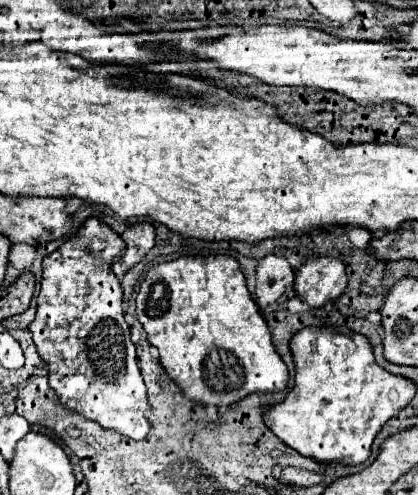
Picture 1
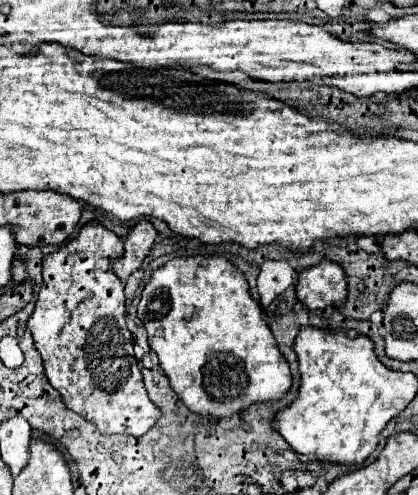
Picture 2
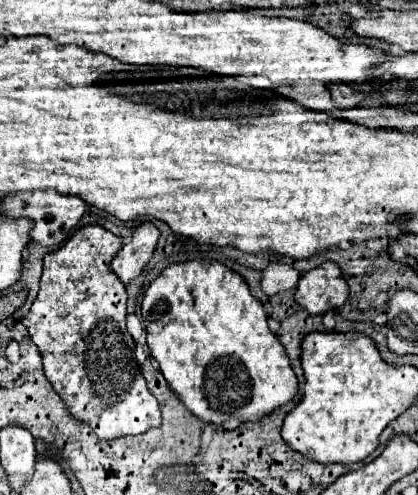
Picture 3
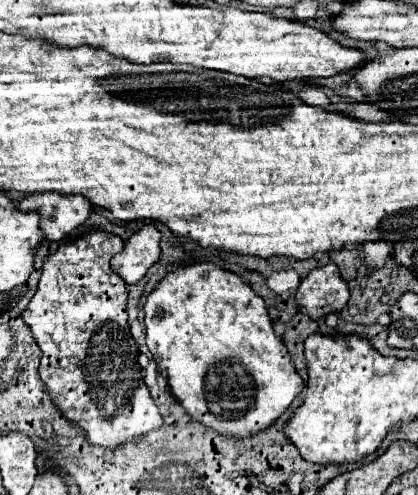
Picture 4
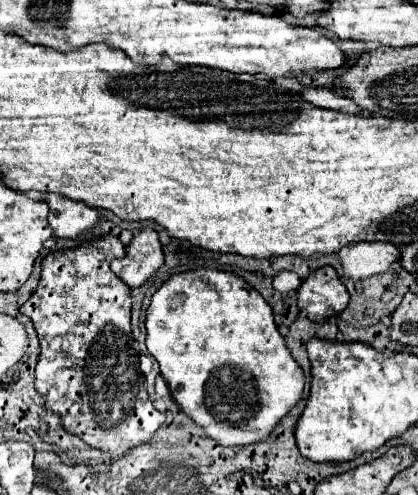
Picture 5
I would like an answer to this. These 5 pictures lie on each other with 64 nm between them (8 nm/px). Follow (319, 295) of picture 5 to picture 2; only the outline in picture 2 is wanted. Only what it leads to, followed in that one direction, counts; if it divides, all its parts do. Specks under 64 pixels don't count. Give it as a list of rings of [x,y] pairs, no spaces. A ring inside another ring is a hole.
[[[322,260],[298,274],[296,284],[298,300],[310,310],[324,310],[326,306],[339,306],[346,300],[347,281],[340,264]]]

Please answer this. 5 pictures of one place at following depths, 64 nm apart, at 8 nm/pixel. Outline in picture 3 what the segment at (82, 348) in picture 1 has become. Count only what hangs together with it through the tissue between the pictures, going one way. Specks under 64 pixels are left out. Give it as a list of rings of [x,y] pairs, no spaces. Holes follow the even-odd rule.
[[[90,224],[90,226],[84,226],[80,228],[72,238],[68,238],[56,252],[52,254],[46,254],[44,256],[44,272],[42,272],[42,280],[40,280],[40,292],[28,312],[28,316],[22,320],[22,324],[28,328],[30,336],[32,336],[32,342],[38,346],[40,354],[42,354],[42,360],[44,360],[44,374],[46,378],[50,380],[52,388],[60,394],[60,398],[64,400],[64,404],[68,406],[68,410],[74,414],[74,418],[86,422],[100,440],[114,440],[114,438],[120,438],[120,436],[130,436],[130,434],[142,434],[150,428],[156,428],[162,418],[160,418],[160,406],[158,402],[154,400],[154,396],[148,392],[146,388],[146,380],[142,378],[142,372],[140,372],[140,366],[134,358],[134,340],[132,336],[128,334],[126,330],[126,288],[124,284],[118,280],[118,276],[112,272],[110,268],[110,262],[112,258],[120,252],[122,248],[122,240],[118,236],[114,236],[112,232],[108,232],[106,228],[98,226],[98,224]]]

